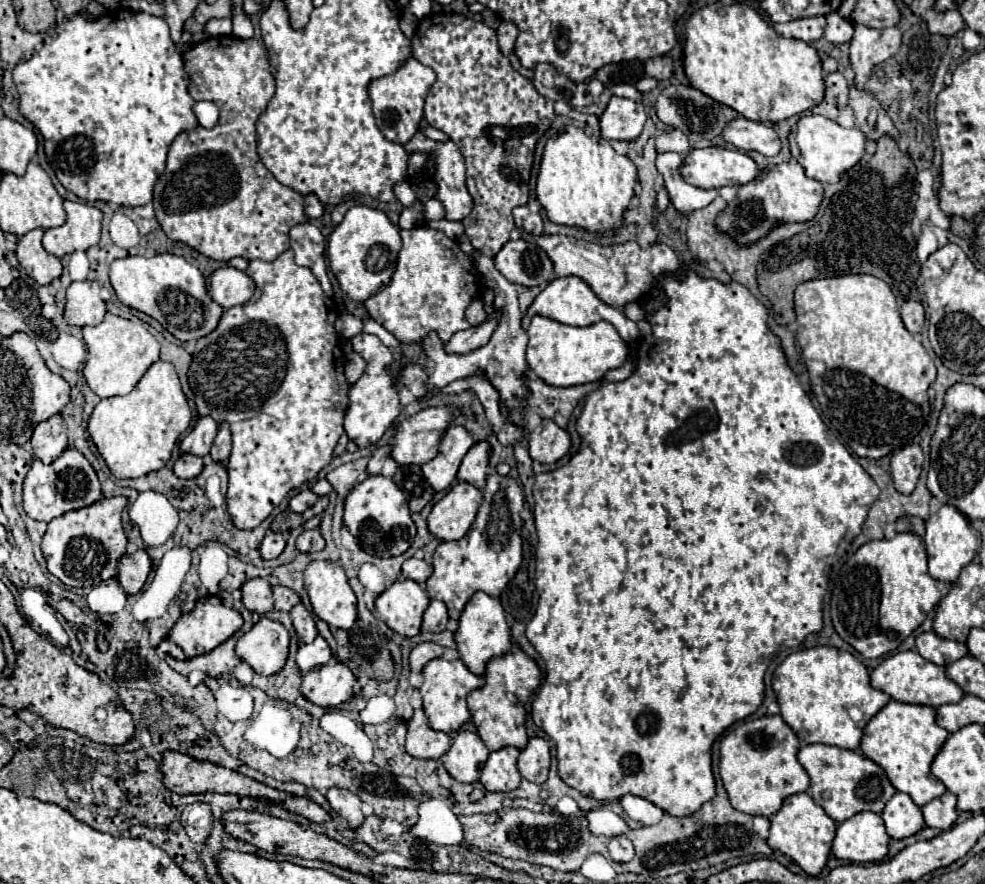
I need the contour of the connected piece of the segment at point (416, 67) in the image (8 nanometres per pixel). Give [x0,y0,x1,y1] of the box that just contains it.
[368,54,434,144]

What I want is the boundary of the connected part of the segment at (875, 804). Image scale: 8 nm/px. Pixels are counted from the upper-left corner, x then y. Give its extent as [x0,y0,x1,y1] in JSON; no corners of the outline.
[798,744,896,822]

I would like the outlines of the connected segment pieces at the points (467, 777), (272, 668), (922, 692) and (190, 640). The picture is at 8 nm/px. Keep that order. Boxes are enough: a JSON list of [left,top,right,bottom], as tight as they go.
[[440,732,490,782],[236,616,290,676],[870,650,964,708],[170,602,242,658]]

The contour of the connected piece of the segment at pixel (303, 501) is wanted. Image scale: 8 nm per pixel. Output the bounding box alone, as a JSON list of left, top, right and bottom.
[290,488,318,512]

